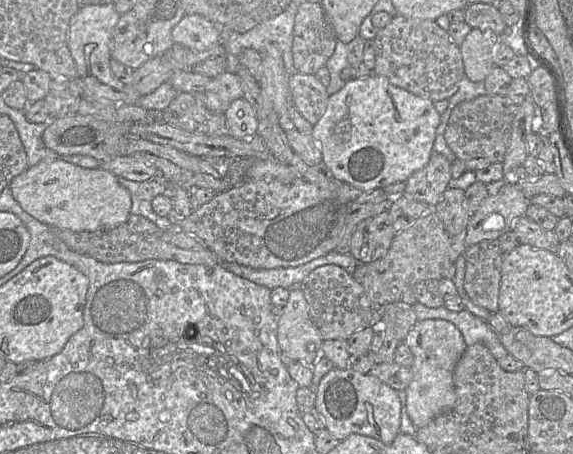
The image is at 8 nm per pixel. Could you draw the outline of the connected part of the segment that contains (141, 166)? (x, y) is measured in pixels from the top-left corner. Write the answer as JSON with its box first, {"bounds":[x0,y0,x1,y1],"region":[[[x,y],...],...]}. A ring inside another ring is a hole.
{"bounds":[99,156,159,182],"region":[[[119,156],[100,162],[99,167],[110,171],[115,176],[137,182],[148,181],[159,174],[154,165],[133,156]]]}

